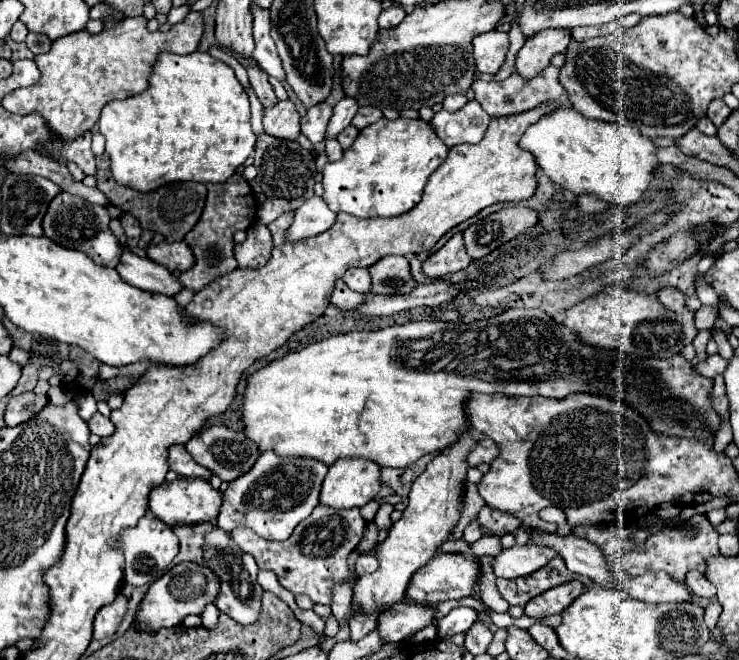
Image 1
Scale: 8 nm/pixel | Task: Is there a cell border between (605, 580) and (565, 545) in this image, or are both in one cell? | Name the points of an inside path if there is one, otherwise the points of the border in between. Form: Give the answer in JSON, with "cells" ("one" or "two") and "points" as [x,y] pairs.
{"cells":"one","points":[[578,567]]}

